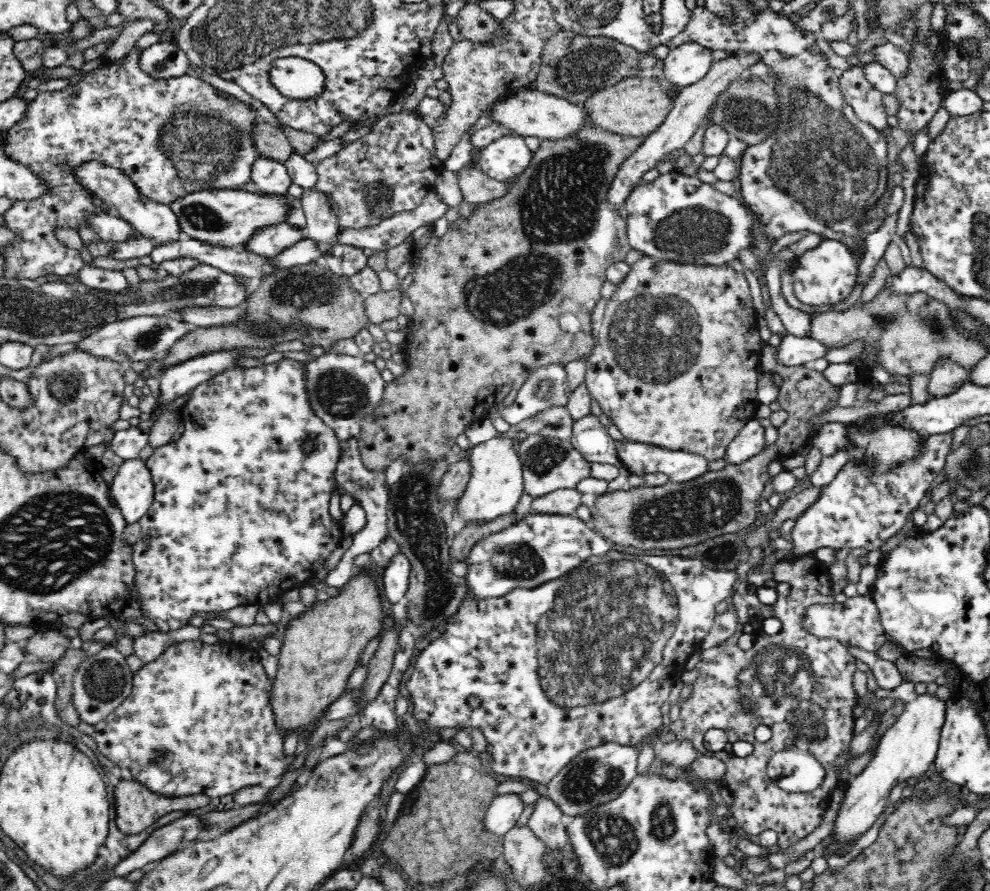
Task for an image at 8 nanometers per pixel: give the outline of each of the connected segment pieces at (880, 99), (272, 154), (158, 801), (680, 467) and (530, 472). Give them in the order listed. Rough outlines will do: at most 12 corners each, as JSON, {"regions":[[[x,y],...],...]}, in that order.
{"regions":[[[864,66],[839,72],[840,91],[861,122],[888,134],[884,95]],[[255,120],[252,145],[261,157],[283,163],[295,152],[285,134]],[[135,779],[116,781],[116,824],[126,835],[170,812],[205,807],[202,794],[168,798]],[[626,437],[615,447],[638,476],[687,481],[710,470],[703,456]],[[571,439],[516,441],[523,492],[541,497],[591,476]]]}

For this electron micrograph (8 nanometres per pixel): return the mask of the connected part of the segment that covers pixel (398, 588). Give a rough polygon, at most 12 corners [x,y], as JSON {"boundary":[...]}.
{"boundary":[[394,554],[384,569],[388,605],[405,599],[409,560]]}

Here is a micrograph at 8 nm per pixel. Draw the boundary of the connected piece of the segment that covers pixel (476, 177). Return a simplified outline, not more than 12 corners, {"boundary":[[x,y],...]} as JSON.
{"boundary":[[470,164],[454,173],[471,207],[500,198],[506,181]]}

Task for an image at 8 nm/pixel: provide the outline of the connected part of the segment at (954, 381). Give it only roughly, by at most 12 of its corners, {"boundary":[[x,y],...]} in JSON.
{"boundary":[[952,358],[934,362],[928,392],[936,397],[956,392],[969,377]]}

